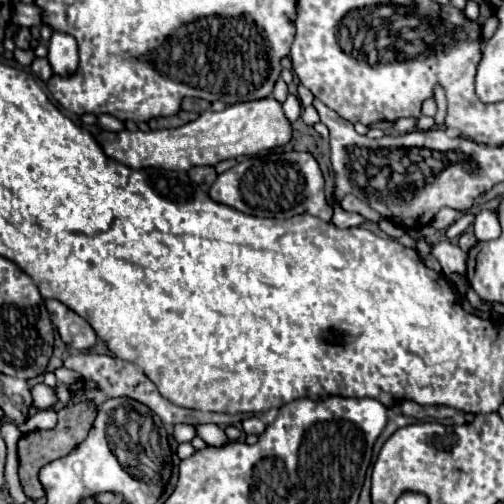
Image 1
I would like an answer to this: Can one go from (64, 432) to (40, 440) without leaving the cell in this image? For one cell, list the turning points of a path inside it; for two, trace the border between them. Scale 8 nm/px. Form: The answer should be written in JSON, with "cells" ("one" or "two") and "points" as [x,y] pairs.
{"cells":"one","points":[[52,444]]}

